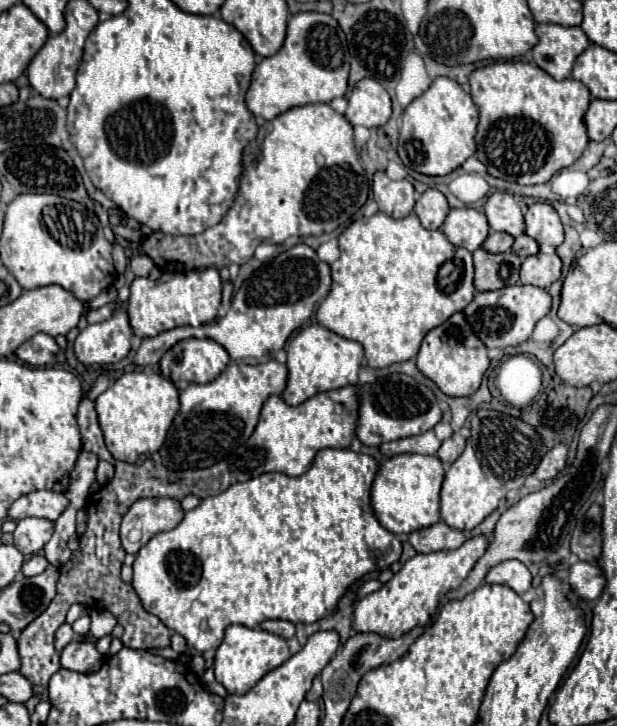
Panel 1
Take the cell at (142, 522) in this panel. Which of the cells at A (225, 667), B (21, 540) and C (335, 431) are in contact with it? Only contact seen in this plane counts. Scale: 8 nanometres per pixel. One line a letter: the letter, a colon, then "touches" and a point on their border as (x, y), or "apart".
A: apart
B: apart
C: touches (130, 506)

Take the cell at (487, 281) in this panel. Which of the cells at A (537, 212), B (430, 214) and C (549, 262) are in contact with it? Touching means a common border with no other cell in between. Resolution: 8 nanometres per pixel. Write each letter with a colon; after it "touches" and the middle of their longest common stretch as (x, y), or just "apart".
A: apart
B: apart
C: touches (519, 271)

